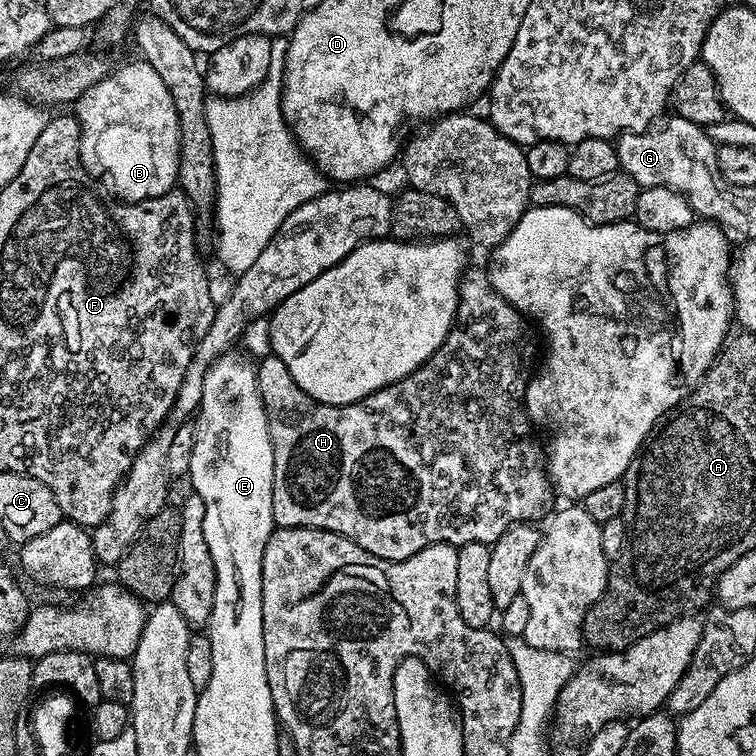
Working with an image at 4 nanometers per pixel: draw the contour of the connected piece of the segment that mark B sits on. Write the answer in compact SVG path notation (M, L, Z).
M143 62L137 64L124 64L120 69L109 71L102 82L90 86L86 94L82 94L74 105L74 115L80 122L80 161L84 163L84 169L90 175L99 178L119 199L125 202L135 202L137 200L149 200L158 198L162 194L173 191L177 187L180 174L180 127L178 126L178 114L174 110L174 98L170 98L170 90L166 90L166 82L158 78L154 66Z

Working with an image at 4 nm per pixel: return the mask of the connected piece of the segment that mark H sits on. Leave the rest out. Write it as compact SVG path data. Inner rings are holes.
M469 267L460 281L460 305L456 311L456 322L446 342L433 354L428 363L420 365L412 375L370 394L365 400L353 404L323 404L310 394L306 394L290 378L282 358L265 356L256 364L258 390L262 394L264 409L268 415L268 429L274 446L274 490L272 491L272 522L276 528L321 528L339 536L345 536L362 550L374 554L383 560L405 560L418 550L431 544L479 544L492 545L510 526L539 521L544 511L553 507L554 489L548 479L546 464L543 459L524 460L524 332L520 329L522 317L520 311L506 298L494 290L488 280L488 273L483 267Z

